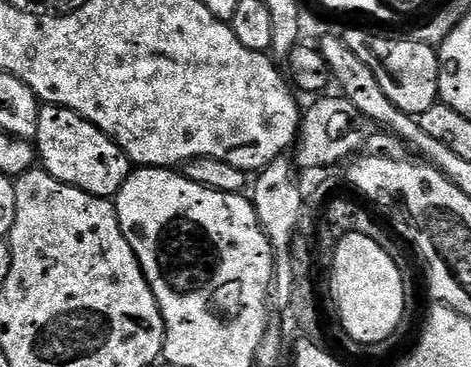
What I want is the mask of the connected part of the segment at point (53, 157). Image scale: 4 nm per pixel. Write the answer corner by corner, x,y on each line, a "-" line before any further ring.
42,106
35,146
40,166
51,177
100,199
112,200
117,196
131,170
129,158
114,139
66,107

